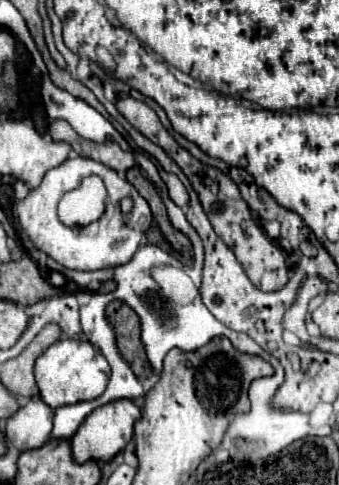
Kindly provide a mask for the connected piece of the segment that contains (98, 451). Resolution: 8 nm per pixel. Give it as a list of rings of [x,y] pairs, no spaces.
[[[114,400],[106,406],[100,406],[98,410],[94,410],[76,430],[76,434],[70,438],[70,446],[72,446],[72,458],[76,464],[84,464],[90,458],[96,462],[110,462],[118,452],[122,452],[126,448],[126,444],[130,442],[132,434],[134,434],[134,424],[140,418],[140,410],[132,400]]]

